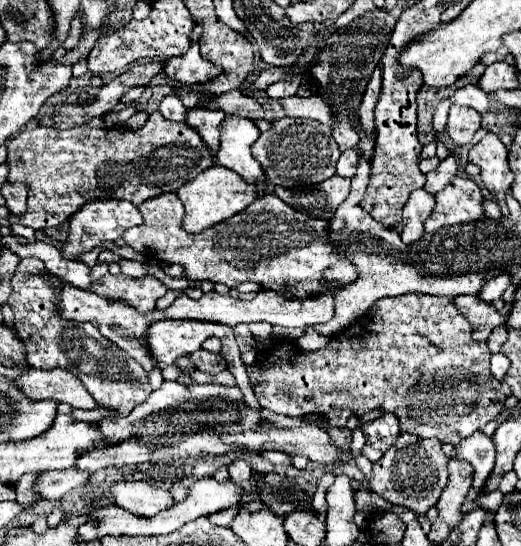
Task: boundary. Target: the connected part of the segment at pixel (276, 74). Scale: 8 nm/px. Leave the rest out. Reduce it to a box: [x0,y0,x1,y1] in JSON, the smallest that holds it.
[254,68,286,90]

